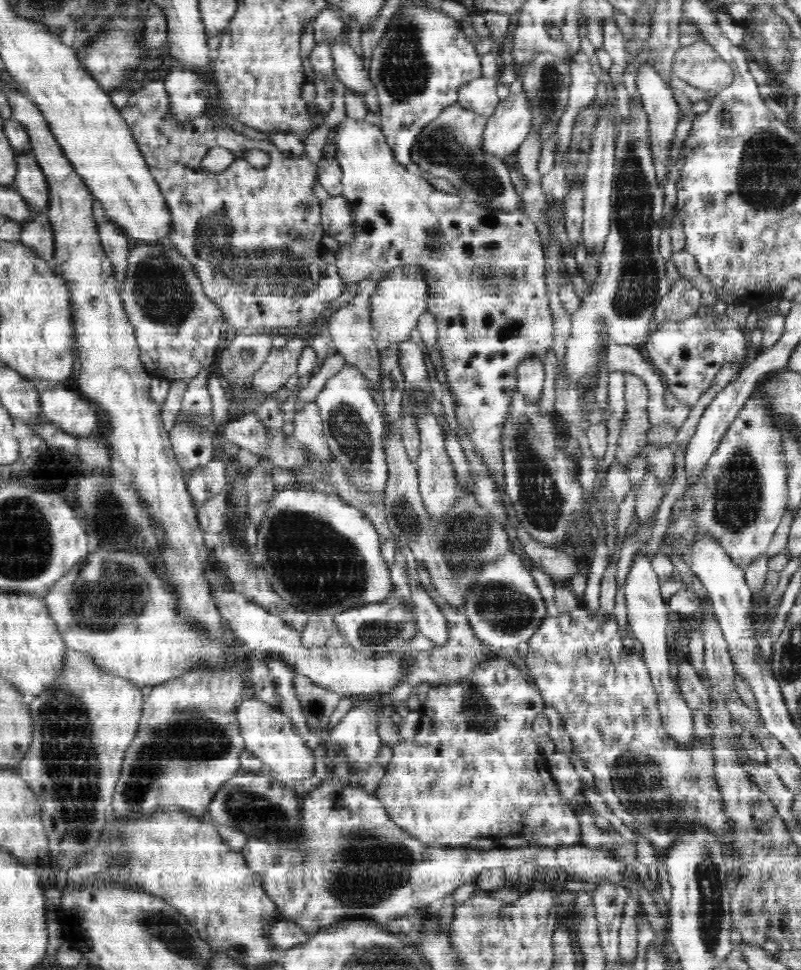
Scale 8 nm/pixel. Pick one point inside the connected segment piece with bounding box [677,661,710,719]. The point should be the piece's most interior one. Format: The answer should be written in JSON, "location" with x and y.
{"location":[697,696]}

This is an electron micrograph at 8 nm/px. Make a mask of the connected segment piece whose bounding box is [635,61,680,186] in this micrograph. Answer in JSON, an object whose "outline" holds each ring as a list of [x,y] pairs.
{"outline":[[[646,61],[636,72],[636,88],[640,95],[640,101],[644,105],[649,122],[649,134],[651,140],[651,152],[654,156],[655,175],[660,186],[667,182],[666,170],[668,169],[668,153],[674,136],[676,126],[680,120],[679,107],[673,96],[671,86],[658,75],[656,69]]]}

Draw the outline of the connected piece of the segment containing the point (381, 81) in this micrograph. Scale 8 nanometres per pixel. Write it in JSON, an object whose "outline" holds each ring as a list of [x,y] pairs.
{"outline":[[[402,3],[382,35],[381,41],[374,47],[371,60],[367,62],[369,79],[380,103],[380,123],[388,146],[394,158],[405,169],[412,168],[411,153],[419,136],[436,120],[444,108],[458,101],[458,90],[462,84],[482,76],[482,63],[476,53],[476,47],[468,40],[461,25],[441,8],[426,9],[424,4]]]}

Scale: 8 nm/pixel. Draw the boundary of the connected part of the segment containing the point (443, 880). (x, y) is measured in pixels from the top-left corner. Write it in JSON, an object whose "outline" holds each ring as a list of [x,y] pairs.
{"outline":[[[359,762],[349,763],[349,768],[352,774],[346,776],[346,780],[330,780],[332,776],[328,776],[328,780],[320,782],[318,788],[314,788],[312,792],[308,792],[308,802],[306,802],[306,796],[300,800],[300,810],[304,810],[304,830],[300,830],[300,838],[296,838],[298,844],[288,843],[287,845],[273,845],[270,842],[265,842],[260,839],[249,838],[246,842],[246,846],[240,852],[244,855],[247,865],[251,869],[260,875],[261,883],[263,884],[263,889],[265,893],[272,899],[275,903],[276,909],[280,914],[280,919],[285,921],[294,922],[296,925],[301,926],[304,930],[317,932],[323,927],[329,927],[334,925],[334,922],[338,922],[338,919],[350,918],[350,916],[356,916],[356,920],[374,920],[378,924],[386,924],[390,918],[396,919],[397,917],[407,916],[409,913],[415,912],[417,907],[426,907],[428,904],[437,905],[441,900],[448,894],[454,892],[456,888],[460,888],[463,884],[472,883],[478,874],[482,873],[483,870],[490,868],[504,868],[504,866],[518,866],[518,864],[524,865],[530,863],[534,866],[540,866],[540,868],[560,868],[564,869],[568,875],[570,875],[570,880],[576,880],[580,882],[593,882],[594,884],[617,884],[618,886],[627,887],[627,882],[624,881],[624,875],[622,872],[630,874],[631,876],[637,875],[634,867],[630,864],[626,864],[624,861],[620,861],[616,857],[612,857],[608,851],[600,848],[589,848],[585,845],[579,843],[577,845],[562,846],[557,849],[552,849],[548,847],[540,848],[536,845],[529,845],[524,848],[505,848],[497,845],[493,850],[488,850],[488,852],[480,852],[480,850],[475,850],[469,847],[457,847],[444,849],[443,847],[430,847],[425,846],[422,842],[419,842],[416,838],[413,838],[408,832],[400,828],[392,819],[388,817],[385,812],[383,805],[377,800],[375,794],[368,794],[365,790],[360,790],[358,786],[363,786],[367,778],[366,775],[367,766],[365,764],[360,764]]]}

